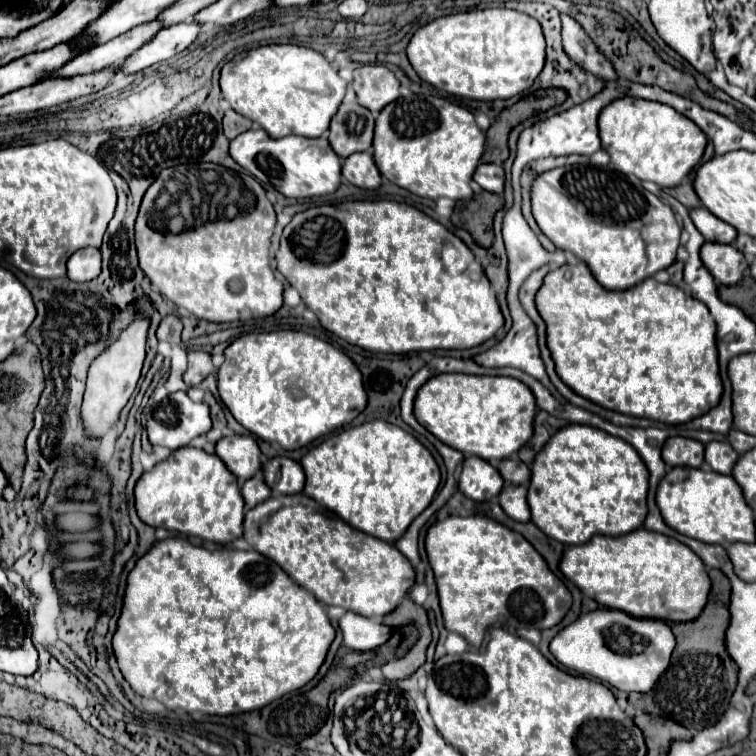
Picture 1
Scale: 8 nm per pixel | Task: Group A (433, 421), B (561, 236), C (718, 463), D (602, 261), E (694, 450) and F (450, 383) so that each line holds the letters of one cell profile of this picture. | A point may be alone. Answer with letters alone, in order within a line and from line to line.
A F
B D
C
E

